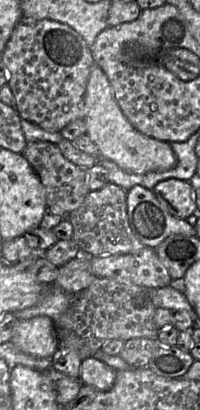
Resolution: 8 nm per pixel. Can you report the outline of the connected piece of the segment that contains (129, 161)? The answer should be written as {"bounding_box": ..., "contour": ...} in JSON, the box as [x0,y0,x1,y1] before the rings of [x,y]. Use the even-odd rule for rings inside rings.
{"bounding_box":[83,63,177,172],"contour":[[[95,63],[87,81],[83,118],[86,125],[86,134],[96,144],[100,156],[114,161],[120,168],[128,172],[166,171],[172,169],[177,163],[169,142],[149,137],[131,125],[114,97],[113,88],[106,74]]]}

